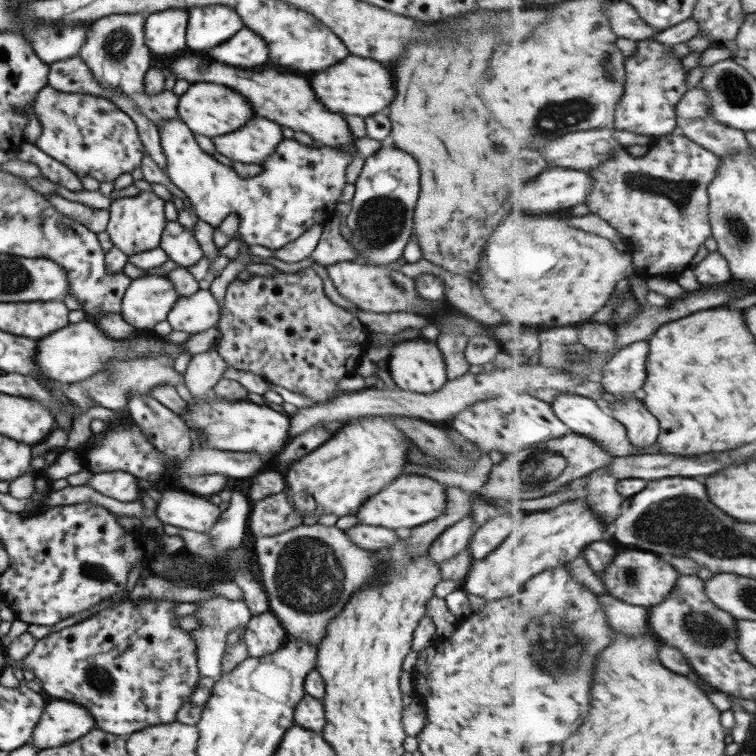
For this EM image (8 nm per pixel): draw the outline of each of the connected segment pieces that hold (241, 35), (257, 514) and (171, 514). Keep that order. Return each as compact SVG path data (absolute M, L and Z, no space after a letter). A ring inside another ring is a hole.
M242 28L228 42L210 50L208 56L212 60L228 64L228 66L252 68L252 66L260 66L268 60L268 48L266 48L266 42L260 36L256 36L248 28Z
M286 490L275 495L255 501L251 505L247 526L254 537L272 537L276 534L282 534L286 530L292 530L296 526L303 524L303 517L296 514L292 502L288 502L286 498Z
M161 489L161 493L155 513L163 524L205 533L222 513L209 498L198 497L184 490Z

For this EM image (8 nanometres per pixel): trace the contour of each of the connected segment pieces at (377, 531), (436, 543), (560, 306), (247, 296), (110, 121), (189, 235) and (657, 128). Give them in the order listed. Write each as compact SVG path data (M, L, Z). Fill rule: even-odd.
M362 523L349 528L345 533L352 539L352 542L356 543L356 546L369 551L394 546L401 536L397 530Z
M472 515L465 516L444 530L430 545L430 560L440 567L442 562L454 558L456 554L467 549L470 539L476 532L476 524Z
M552 214L507 216L492 232L490 248L482 254L478 272L486 302L508 322L546 324L550 328L586 322L610 302L622 274L626 270L636 272L630 254L620 252L608 238L571 226L568 218Z
M313 268L295 273L279 271L272 276L253 275L248 280L233 280L226 290L218 324L220 341L215 349L230 368L262 375L273 385L324 403L337 396L338 383L354 373L356 360L366 352L370 334L353 312L332 303L324 292L322 279Z
M48 84L37 94L33 106L42 126L35 145L78 177L90 176L99 183L114 182L121 175L131 174L141 166L144 146L137 126L114 101L102 95L60 92Z
M177 221L167 222L159 247L170 260L184 268L194 266L204 257L204 250L200 248L193 232L185 230Z
M648 39L637 42L638 51L627 58L628 94L620 102L618 110L618 130L628 130L636 134L667 135L679 131L679 104L690 90L684 57L674 54L674 46L660 40Z

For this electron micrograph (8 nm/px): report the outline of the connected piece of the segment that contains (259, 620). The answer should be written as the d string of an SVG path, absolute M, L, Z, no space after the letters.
M270 610L251 616L242 634L250 657L272 655L287 643L288 635Z

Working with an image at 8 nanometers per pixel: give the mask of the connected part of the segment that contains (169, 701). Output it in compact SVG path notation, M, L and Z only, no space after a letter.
M168 599L118 601L112 608L38 639L35 648L22 661L7 656L7 666L18 663L24 667L22 671L32 671L42 681L46 694L79 705L95 720L95 728L116 736L126 738L148 726L176 722L180 708L191 700L201 675L197 645L190 632L178 625L174 606L176 602Z

